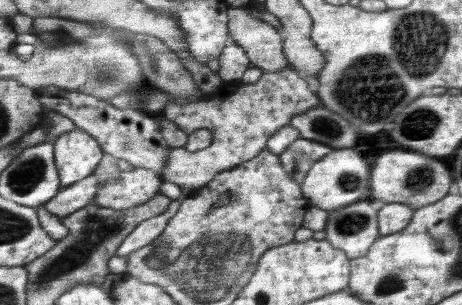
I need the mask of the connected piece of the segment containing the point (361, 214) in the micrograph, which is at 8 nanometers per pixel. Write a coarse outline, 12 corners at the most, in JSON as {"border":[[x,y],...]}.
{"border":[[370,198],[328,211],[325,240],[349,260],[379,237]]}

